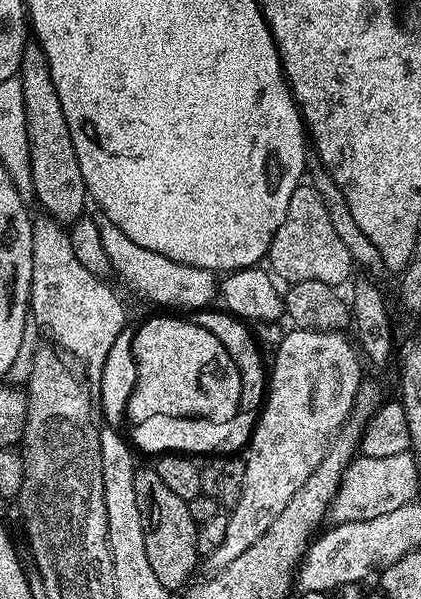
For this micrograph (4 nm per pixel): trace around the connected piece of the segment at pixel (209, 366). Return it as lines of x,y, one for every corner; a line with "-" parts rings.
175,317
179,318
151,318
148,322
137,326
135,339
132,342
132,354
136,360
136,386
129,396
126,417
135,424
148,419
149,416
163,414
207,414
207,418
231,418
231,410
237,409
241,400
241,374
237,372
237,364
233,364
233,356
225,352
225,344
221,344
221,340
213,336
213,332
205,332
205,328
198,326
194,320
187,319
186,322
183,319
186,317

